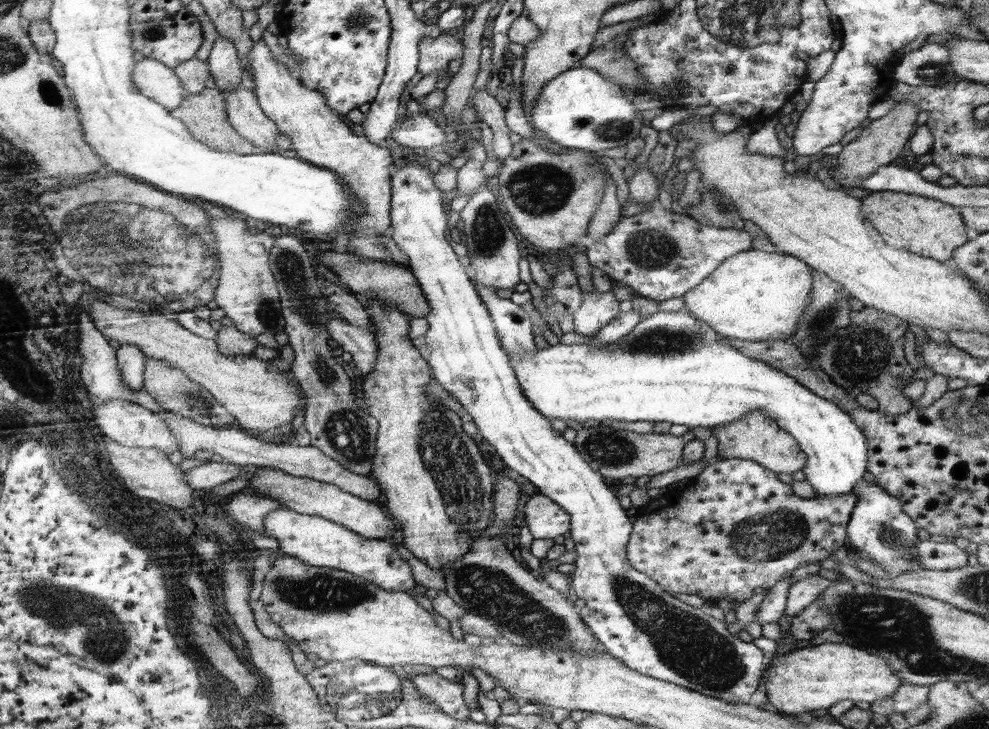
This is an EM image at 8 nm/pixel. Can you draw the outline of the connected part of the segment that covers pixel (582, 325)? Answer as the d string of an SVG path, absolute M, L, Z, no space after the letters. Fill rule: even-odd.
M582 292L583 302L573 312L574 331L581 336L597 334L619 314L620 301L614 293Z

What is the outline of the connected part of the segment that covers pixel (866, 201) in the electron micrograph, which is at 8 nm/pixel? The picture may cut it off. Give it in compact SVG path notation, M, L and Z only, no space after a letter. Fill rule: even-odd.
M878 191L861 198L860 204L863 215L875 225L889 245L918 256L932 257L946 263L955 256L955 250L966 244L972 236L956 207L926 196Z

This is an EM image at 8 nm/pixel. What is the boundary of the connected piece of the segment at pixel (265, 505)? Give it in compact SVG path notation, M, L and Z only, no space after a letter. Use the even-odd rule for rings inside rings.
M238 493L228 502L228 514L234 523L243 524L258 534L265 534L264 519L267 514L280 510L283 504L260 494Z

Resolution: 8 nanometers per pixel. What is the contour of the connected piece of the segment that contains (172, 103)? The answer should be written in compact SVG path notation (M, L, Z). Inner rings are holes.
M145 58L137 62L132 74L142 94L158 101L161 105L175 110L184 103L186 90L174 69L163 61Z

